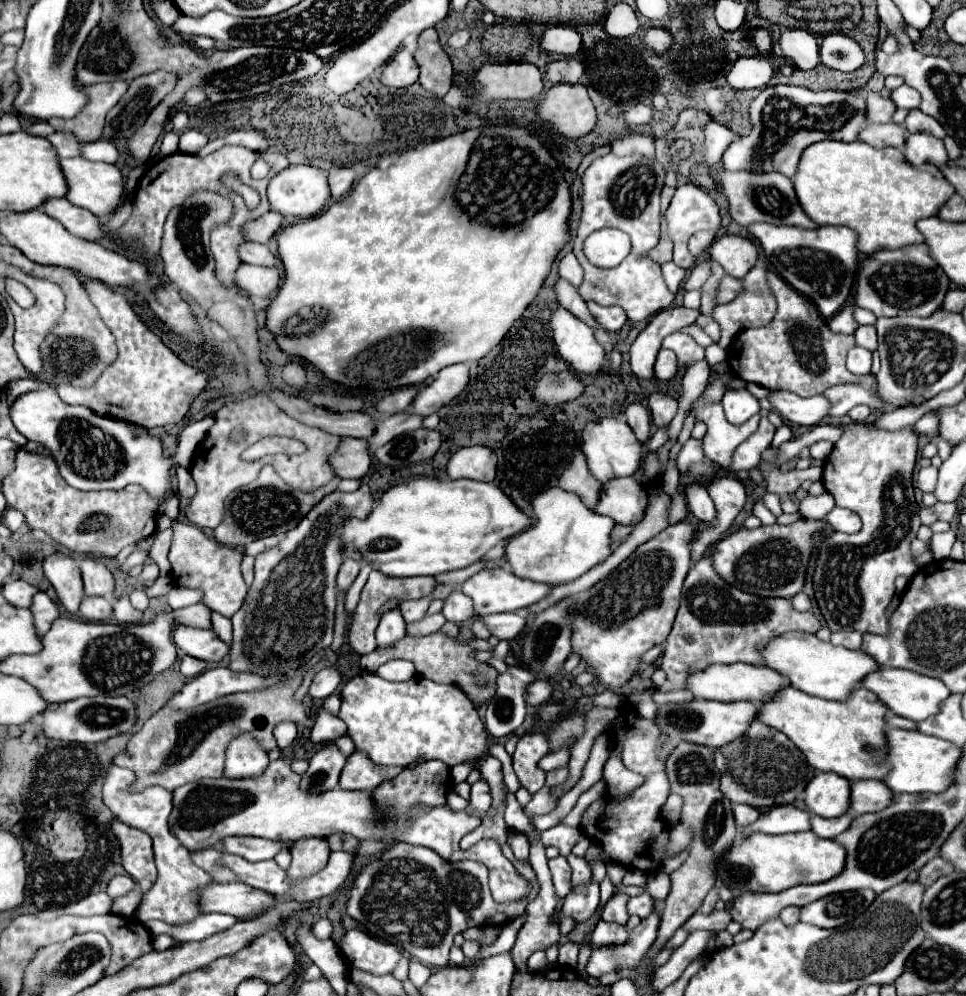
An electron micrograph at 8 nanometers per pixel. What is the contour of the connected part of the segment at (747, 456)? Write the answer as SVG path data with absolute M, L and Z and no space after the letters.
M761 418L761 424L759 424L757 432L751 438L747 438L735 450L733 464L731 464L729 470L731 472L739 472L739 470L751 470L751 468L755 468L759 464L759 460L761 460L763 450L767 450L771 446L773 434L775 434L775 426L767 418Z

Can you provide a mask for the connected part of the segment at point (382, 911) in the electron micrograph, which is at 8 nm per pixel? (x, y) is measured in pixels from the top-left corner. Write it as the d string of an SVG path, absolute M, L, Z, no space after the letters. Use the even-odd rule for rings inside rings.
M505 798L499 810L493 816L485 816L483 824L473 832L475 842L481 838L499 838L503 854L513 862L515 870L531 884L531 894L523 900L497 904L487 886L487 868L479 862L459 860L447 862L437 852L425 846L413 846L405 842L395 842L389 850L383 852L379 860L369 862L363 872L355 878L351 896L347 900L347 916L355 922L363 924L367 932L379 936L385 942L401 946L419 962L427 966L447 966L449 964L449 948L453 944L453 936L471 926L487 926L487 924L503 924L523 914L529 898L535 898L539 892L539 884L535 872L529 864L519 862L509 848L507 836L509 828L503 820Z

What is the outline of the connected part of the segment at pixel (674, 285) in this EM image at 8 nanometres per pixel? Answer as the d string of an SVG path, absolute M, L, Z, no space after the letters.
M665 262L665 264L661 266L661 272L663 272L663 280L665 280L667 288L669 288L671 292L677 292L677 290L679 290L679 284L681 284L681 280L683 280L683 276L685 276L685 270L679 268L679 266L675 266L673 262Z

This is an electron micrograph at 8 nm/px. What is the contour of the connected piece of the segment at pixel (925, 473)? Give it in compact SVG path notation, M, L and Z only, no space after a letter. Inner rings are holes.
M935 466L921 468L919 470L919 476L917 476L917 486L923 492L933 492L935 490L935 484L937 484L937 468Z

